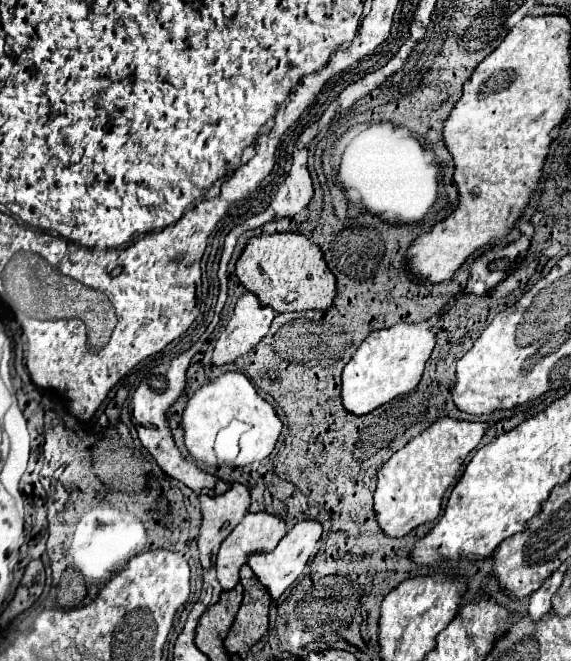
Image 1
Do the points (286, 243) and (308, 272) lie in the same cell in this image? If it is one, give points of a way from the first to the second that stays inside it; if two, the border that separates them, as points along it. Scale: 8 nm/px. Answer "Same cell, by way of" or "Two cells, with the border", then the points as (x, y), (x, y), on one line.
Same cell, by way of (295, 262)

